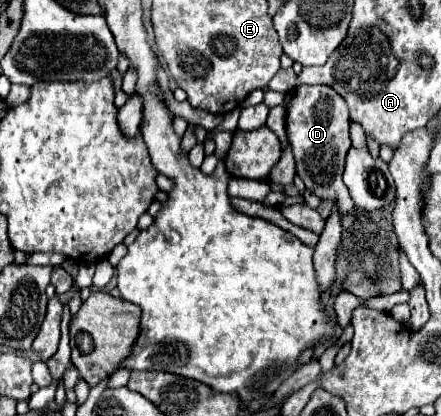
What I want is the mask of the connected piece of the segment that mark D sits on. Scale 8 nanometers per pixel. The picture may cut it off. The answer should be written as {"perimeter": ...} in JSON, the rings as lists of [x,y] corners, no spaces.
{"perimeter":[[[299,86],[289,102],[285,118],[285,132],[295,156],[297,176],[303,180],[309,192],[321,200],[335,202],[343,212],[353,208],[349,190],[341,180],[345,154],[351,146],[349,124],[351,122],[345,100],[329,86]]]}

